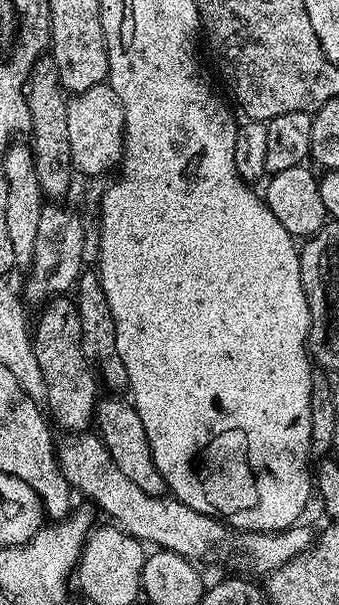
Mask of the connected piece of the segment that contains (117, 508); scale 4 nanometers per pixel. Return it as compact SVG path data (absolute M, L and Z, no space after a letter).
M69 433L64 438L65 440L62 443L60 440L59 446L56 448L57 462L60 463L61 472L65 480L69 482L70 488L76 494L78 491L79 494L86 495L90 499L88 502L98 512L100 512L99 510L106 511L111 518L118 519L121 522L119 524L120 530L126 531L128 535L134 535L136 539L141 540L142 544L150 545L149 543L154 543L152 545L154 548L162 551L174 551L190 561L206 559L209 563L217 563L220 559L229 559L231 566L238 567L241 570L238 572L248 573L250 576L261 575L261 577L270 576L273 571L283 565L287 565L297 555L304 553L314 546L315 531L313 535L313 531L309 527L294 525L285 531L275 531L272 533L263 531L234 531L228 523L222 523L220 519L212 515L203 515L200 511L183 505L178 499L143 493L143 489L137 488L126 475L119 473L115 461L111 461L111 457L107 453L105 443L101 440L100 434Z

